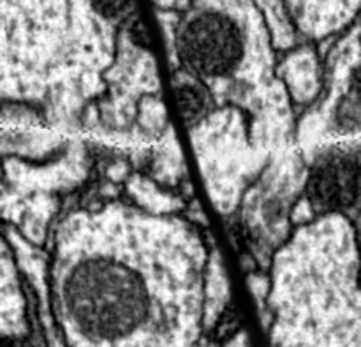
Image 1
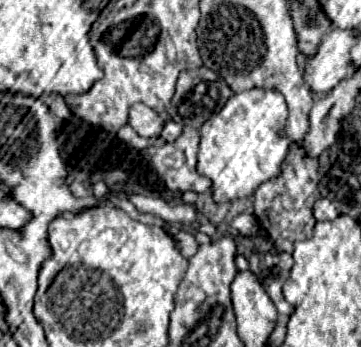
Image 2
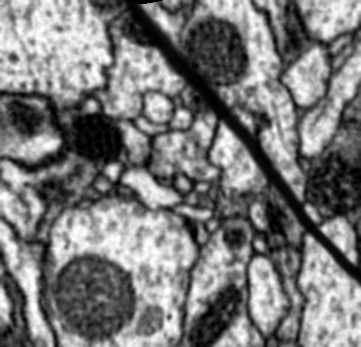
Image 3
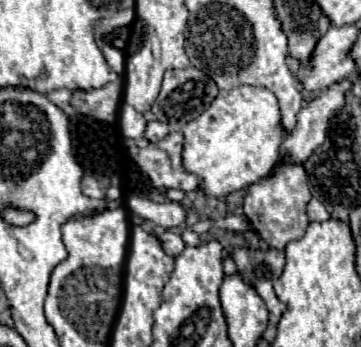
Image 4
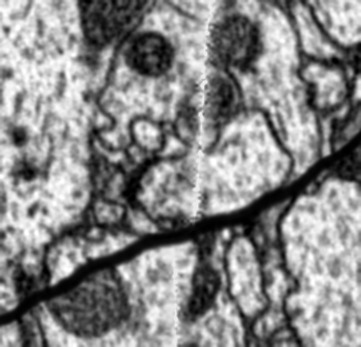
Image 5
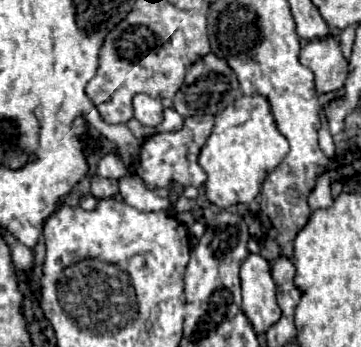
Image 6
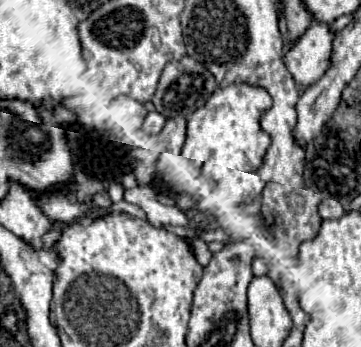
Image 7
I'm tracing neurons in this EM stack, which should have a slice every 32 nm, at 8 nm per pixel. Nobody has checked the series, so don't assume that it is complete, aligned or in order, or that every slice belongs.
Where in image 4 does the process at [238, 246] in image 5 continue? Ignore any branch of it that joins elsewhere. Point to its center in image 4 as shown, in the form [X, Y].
[246, 312]

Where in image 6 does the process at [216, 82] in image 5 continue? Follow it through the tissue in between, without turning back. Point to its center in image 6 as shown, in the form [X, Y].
[211, 85]

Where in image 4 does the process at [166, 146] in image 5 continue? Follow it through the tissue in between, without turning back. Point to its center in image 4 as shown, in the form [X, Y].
[156, 131]

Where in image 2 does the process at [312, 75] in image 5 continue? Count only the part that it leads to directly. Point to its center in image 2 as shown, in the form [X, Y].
[325, 69]

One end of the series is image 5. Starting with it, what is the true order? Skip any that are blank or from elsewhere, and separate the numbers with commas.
5, 6, 1, 3, 7, 2, 4

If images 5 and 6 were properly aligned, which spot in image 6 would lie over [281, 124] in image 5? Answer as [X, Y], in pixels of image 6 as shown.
[280, 112]

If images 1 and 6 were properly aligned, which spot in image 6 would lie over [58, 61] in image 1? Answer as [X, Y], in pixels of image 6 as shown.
[42, 74]

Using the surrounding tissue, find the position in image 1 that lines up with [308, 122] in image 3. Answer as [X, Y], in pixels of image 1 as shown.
[304, 116]

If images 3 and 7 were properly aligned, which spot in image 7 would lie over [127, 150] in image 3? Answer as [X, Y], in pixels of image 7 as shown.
[130, 168]

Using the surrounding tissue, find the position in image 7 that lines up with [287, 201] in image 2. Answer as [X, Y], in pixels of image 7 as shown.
[295, 201]

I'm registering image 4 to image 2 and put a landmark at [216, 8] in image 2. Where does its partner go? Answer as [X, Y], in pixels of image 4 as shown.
[204, 7]

